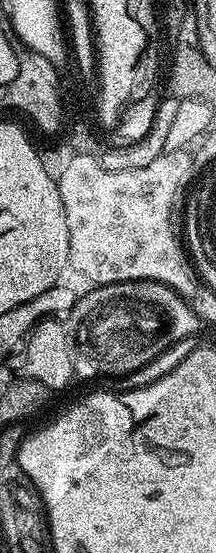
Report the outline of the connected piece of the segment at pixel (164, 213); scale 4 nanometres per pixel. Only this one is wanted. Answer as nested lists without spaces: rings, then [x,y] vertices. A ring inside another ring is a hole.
[[[188,148],[166,151],[159,155],[159,159],[147,163],[147,167],[135,167],[131,171],[107,171],[96,156],[78,153],[71,157],[56,182],[63,199],[63,211],[67,215],[72,272],[86,277],[90,281],[88,284],[93,287],[131,280],[158,281],[171,289],[198,284],[199,276],[194,262],[182,238],[177,238],[173,230],[173,212],[182,208],[187,197],[185,188],[193,177],[193,157],[189,152]]]

